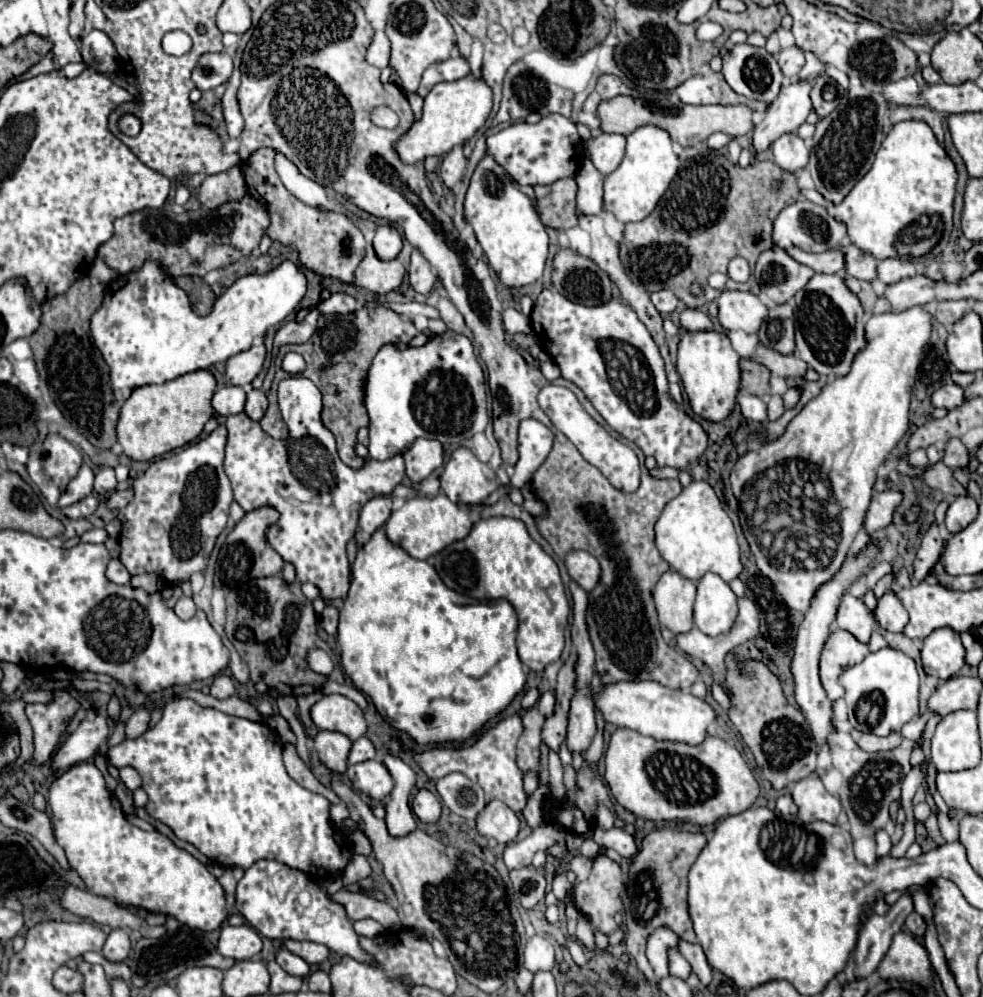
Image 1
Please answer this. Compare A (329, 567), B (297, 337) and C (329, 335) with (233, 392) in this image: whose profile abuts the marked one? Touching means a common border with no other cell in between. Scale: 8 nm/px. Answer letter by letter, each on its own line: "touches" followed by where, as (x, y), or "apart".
A: touches (233, 414)
B: apart
C: apart

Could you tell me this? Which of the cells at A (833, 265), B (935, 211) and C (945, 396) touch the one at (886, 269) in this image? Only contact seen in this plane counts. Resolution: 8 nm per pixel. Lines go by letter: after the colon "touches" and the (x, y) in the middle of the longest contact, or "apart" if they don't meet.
A: apart
B: touches (898, 258)
C: apart

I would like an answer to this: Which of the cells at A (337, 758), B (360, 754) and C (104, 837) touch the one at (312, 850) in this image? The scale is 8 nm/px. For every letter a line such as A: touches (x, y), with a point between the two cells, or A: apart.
A: apart
B: apart
C: touches (76, 763)

